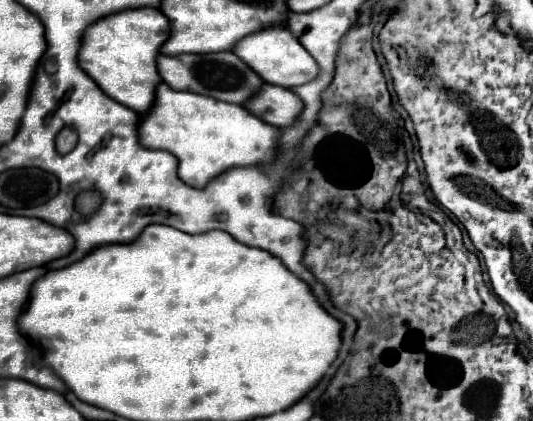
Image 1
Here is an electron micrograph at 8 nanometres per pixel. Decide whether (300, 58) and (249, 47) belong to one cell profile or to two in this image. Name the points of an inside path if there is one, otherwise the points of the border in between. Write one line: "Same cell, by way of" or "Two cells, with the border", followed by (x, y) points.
Same cell, by way of (298, 60)

